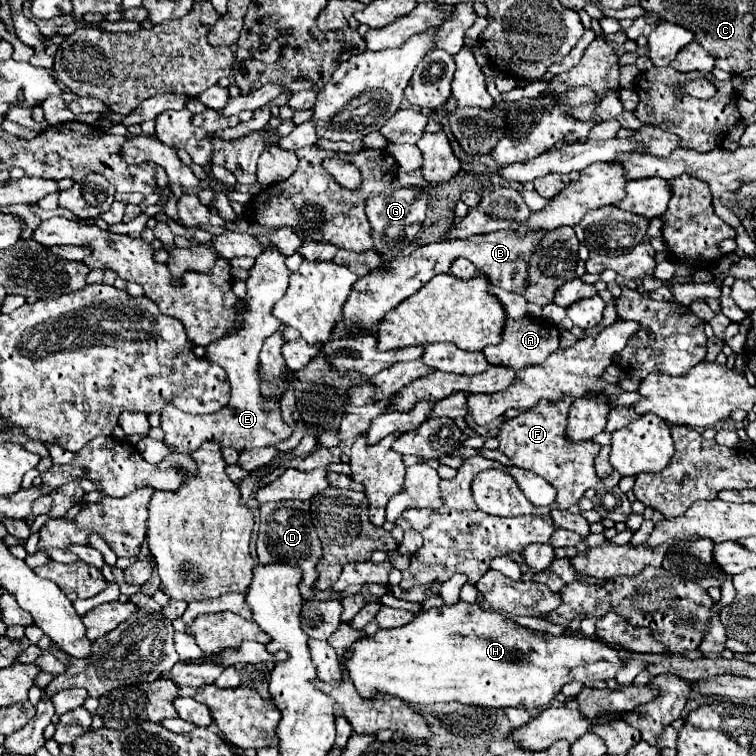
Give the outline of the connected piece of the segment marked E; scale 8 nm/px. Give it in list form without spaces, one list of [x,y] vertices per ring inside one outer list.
[[[264,251],[256,265],[250,269],[248,277],[248,291],[242,299],[244,307],[242,313],[236,313],[236,331],[218,339],[216,343],[206,345],[204,359],[218,363],[232,385],[232,397],[226,407],[212,415],[190,415],[176,407],[162,409],[162,429],[166,433],[164,443],[176,453],[192,453],[204,441],[214,439],[222,443],[222,447],[234,447],[238,451],[246,451],[252,447],[274,447],[278,441],[284,441],[292,435],[292,429],[282,419],[270,419],[268,411],[276,411],[276,403],[266,403],[260,397],[260,377],[258,377],[258,355],[264,345],[264,339],[278,331],[280,321],[272,315],[274,303],[284,295],[288,287],[288,269],[284,259],[278,251]]]

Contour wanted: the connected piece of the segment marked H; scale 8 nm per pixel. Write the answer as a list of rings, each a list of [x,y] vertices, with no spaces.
[[[458,601],[440,609],[428,609],[416,615],[408,625],[396,629],[378,629],[374,635],[366,635],[348,647],[350,657],[344,657],[344,671],[354,681],[364,699],[376,699],[378,695],[398,697],[408,705],[430,705],[458,701],[478,707],[544,707],[548,705],[568,681],[582,681],[592,685],[596,681],[614,679],[616,671],[624,665],[618,661],[618,651],[592,639],[582,637],[554,637],[540,635],[524,629],[514,621],[482,609],[478,603],[470,605]]]

